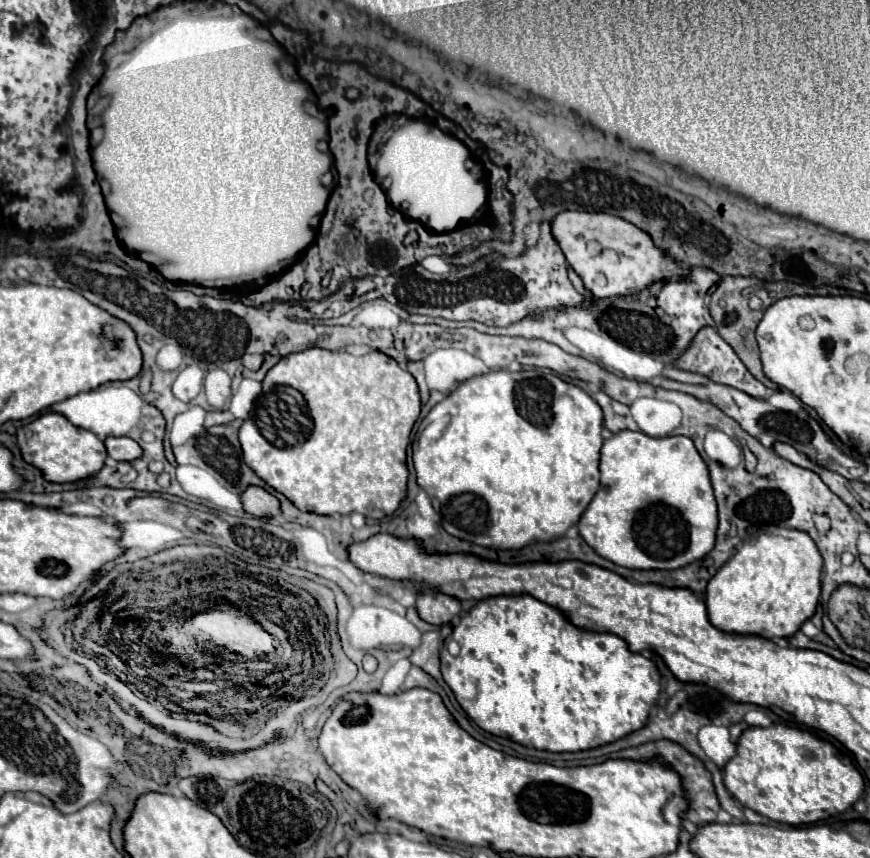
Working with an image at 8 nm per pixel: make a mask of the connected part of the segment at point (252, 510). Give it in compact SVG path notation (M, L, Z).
M248 486L240 494L240 500L242 500L242 508L252 516L264 518L264 516L278 516L280 514L278 500L260 486Z

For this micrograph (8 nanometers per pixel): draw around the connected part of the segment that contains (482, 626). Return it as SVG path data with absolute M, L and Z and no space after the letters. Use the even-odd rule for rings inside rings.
M528 594L480 600L454 628L452 638L456 641L447 643L450 654L440 658L442 676L458 704L482 730L528 748L580 752L616 742L646 724L660 696L660 672L654 660L630 652L616 634L574 626L558 608Z

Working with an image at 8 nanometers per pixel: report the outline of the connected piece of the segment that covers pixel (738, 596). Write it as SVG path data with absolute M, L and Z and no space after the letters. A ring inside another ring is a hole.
M780 526L754 528L748 538L740 544L742 548L712 576L706 586L706 610L710 622L724 632L734 634L756 634L762 638L790 638L802 622L806 622L820 600L820 574L822 574L822 556L810 538L808 532Z

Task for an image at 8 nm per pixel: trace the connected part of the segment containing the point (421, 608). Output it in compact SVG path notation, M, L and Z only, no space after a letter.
M424 588L418 594L416 608L418 608L418 614L422 620L442 626L442 624L452 622L454 616L460 614L460 600L456 600L448 594L442 594L434 588Z

